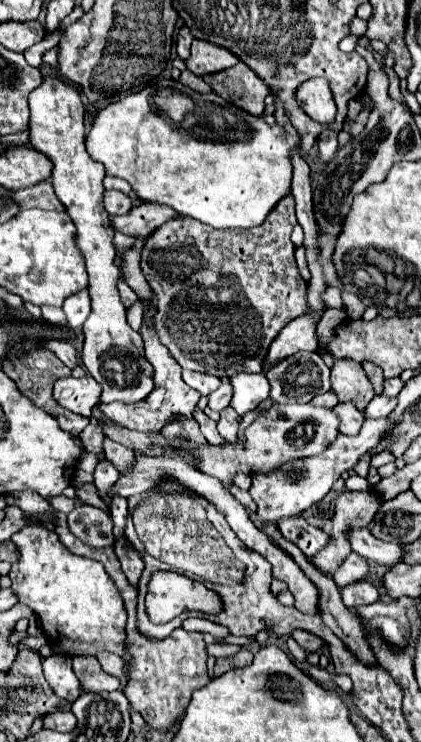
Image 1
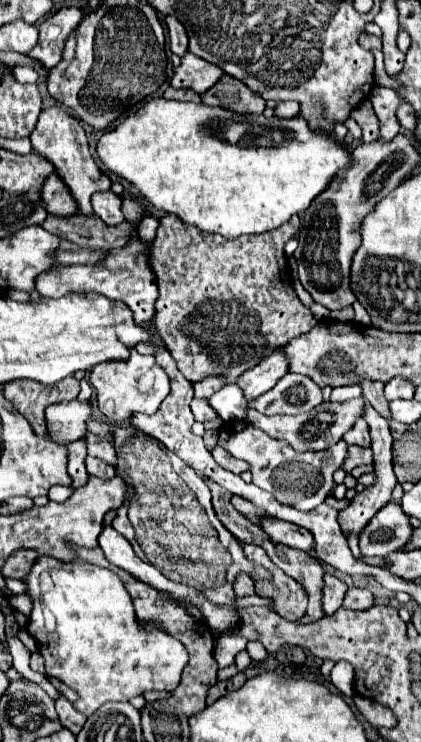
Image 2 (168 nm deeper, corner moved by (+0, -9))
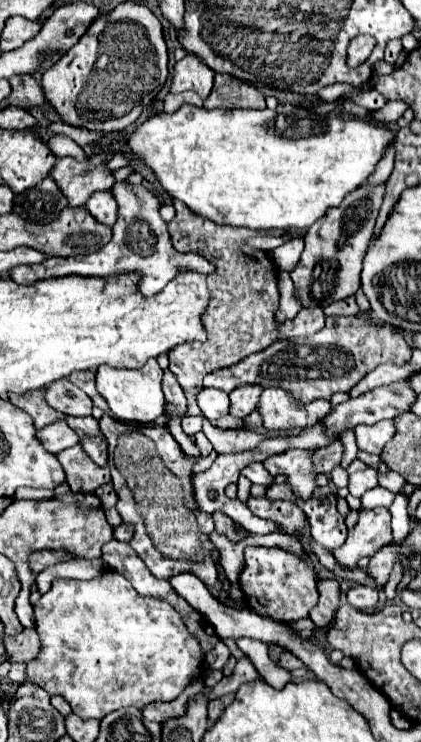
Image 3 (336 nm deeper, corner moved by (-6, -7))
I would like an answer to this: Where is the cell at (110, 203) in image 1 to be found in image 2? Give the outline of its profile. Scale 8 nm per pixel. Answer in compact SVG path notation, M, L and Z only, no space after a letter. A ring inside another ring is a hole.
M112 191L94 193L94 195L92 195L92 209L94 209L94 213L96 213L106 225L118 225L118 223L124 221L122 201L120 201L120 197L114 195Z

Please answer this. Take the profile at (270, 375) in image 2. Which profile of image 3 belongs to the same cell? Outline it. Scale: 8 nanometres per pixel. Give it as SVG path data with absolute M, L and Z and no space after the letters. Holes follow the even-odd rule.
M246 385L238 387L230 393L230 413L234 417L246 417L252 413L252 409L258 405L262 387L258 385Z

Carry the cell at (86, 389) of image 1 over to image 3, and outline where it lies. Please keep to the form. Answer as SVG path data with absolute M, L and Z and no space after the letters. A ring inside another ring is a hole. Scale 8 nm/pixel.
M60 419L50 427L44 427L42 431L38 431L38 439L50 453L60 453L80 443L80 437L74 435L74 431L70 431L70 425L66 423L66 419Z

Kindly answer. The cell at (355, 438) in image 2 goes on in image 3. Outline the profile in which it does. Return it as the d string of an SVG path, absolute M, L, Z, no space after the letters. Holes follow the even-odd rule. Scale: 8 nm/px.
M378 421L374 425L358 425L358 427L354 427L354 435L356 435L356 445L360 451L380 455L384 445L394 435L394 423L392 421Z

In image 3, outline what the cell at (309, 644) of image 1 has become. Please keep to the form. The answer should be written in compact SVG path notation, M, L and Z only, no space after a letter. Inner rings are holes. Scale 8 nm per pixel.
M284 651L284 653L280 655L280 665L282 665L284 669L298 669L298 667L304 667L304 663L302 663L296 655L292 655L290 651Z

